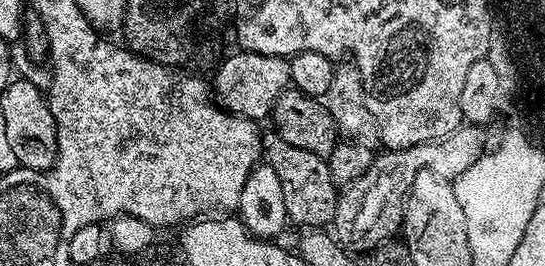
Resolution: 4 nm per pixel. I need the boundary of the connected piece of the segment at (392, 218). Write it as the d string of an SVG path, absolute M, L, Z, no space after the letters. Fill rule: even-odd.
M461 126L434 144L419 144L403 150L385 151L383 153L385 156L377 155L364 179L351 185L350 190L345 191L348 193L345 196L343 193L336 201L334 221L336 239L348 242L351 236L356 240L373 239L372 241L383 236L395 237L404 223L404 202L408 198L408 189L412 187L412 179L416 177L416 173L433 172L443 180L449 182L455 180L457 176L470 170L470 166L474 166L474 162L478 162L480 156L485 155L484 131L485 129L480 126ZM380 176L384 179L384 196L380 192L372 192L372 184L378 183ZM383 200L384 208L380 205ZM383 212L384 220L380 217Z

